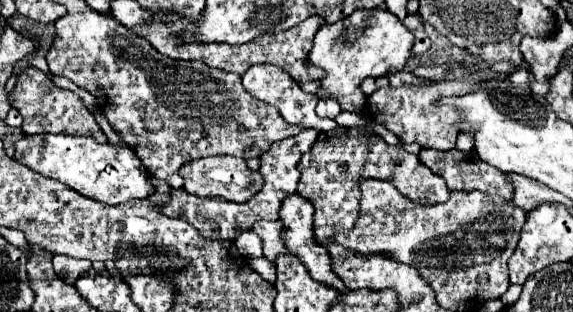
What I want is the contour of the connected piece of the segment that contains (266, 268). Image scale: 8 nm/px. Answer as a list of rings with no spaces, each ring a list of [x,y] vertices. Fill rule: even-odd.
[[[260,257],[260,259],[250,259],[250,267],[256,269],[266,281],[270,281],[270,283],[276,281],[276,267],[274,267],[274,263],[270,263],[268,259],[264,259],[264,257]]]

